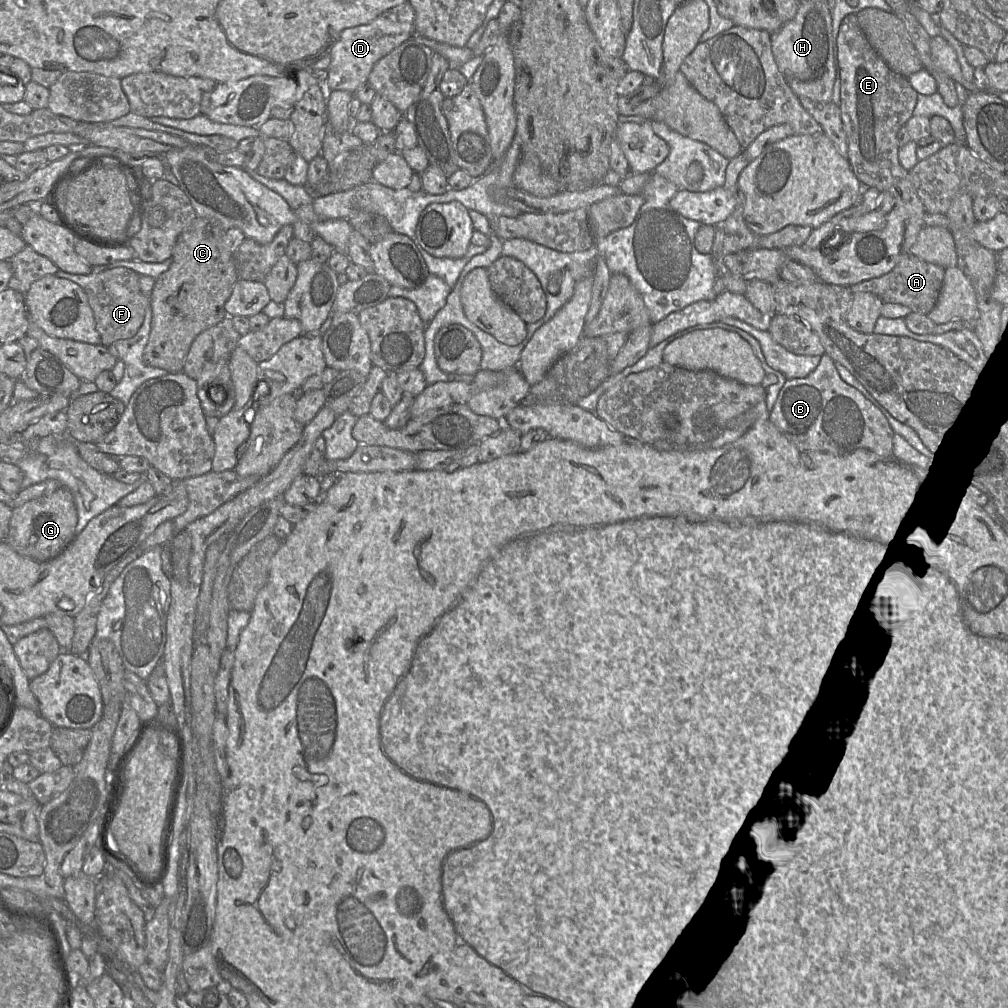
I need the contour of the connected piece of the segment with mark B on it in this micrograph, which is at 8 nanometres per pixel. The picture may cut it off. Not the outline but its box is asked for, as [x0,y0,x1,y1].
[769,354,895,456]

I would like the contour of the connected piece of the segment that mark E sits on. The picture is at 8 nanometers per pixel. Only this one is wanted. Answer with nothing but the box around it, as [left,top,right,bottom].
[837,14,926,253]

